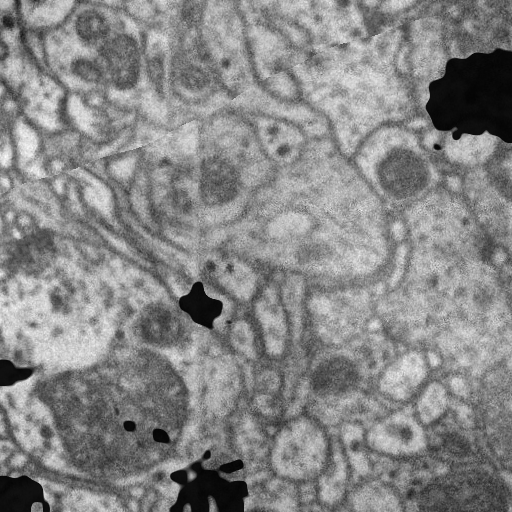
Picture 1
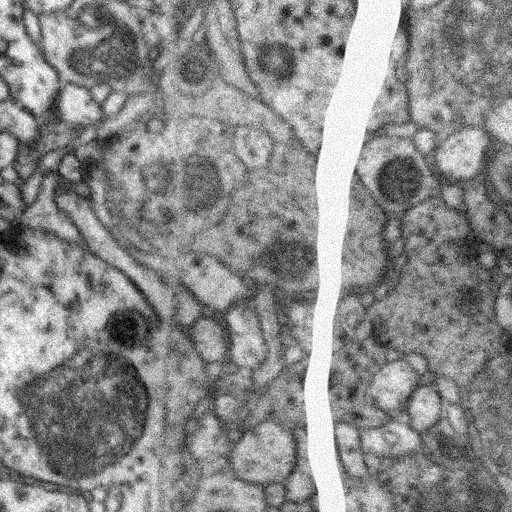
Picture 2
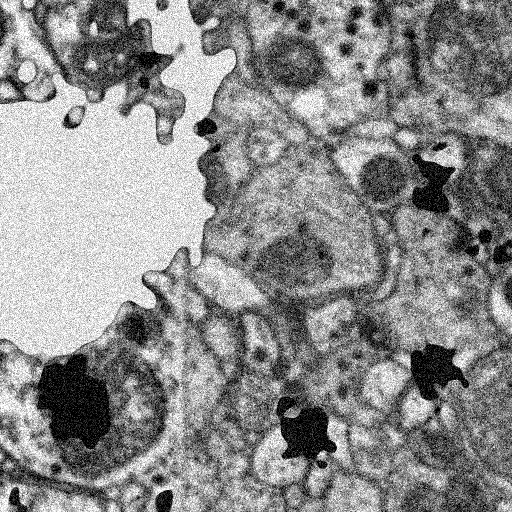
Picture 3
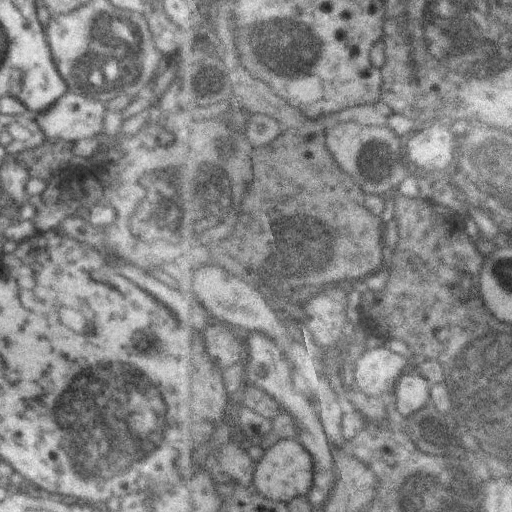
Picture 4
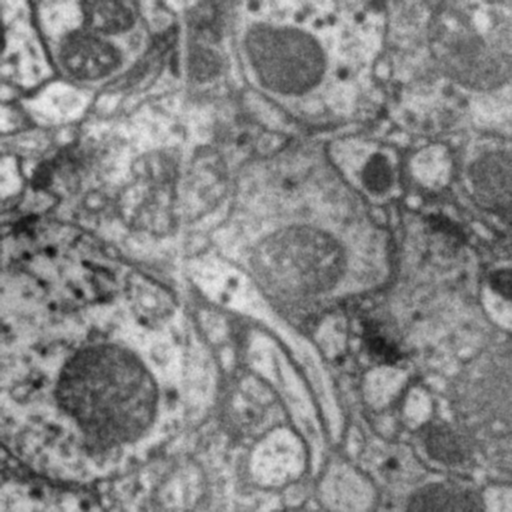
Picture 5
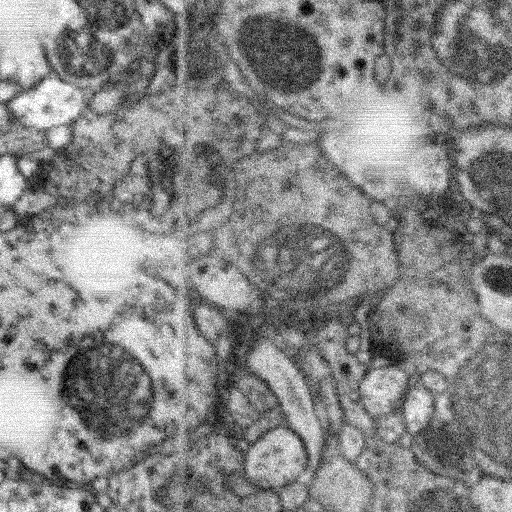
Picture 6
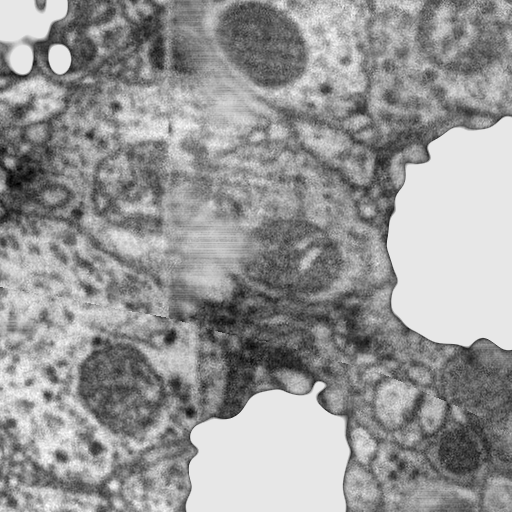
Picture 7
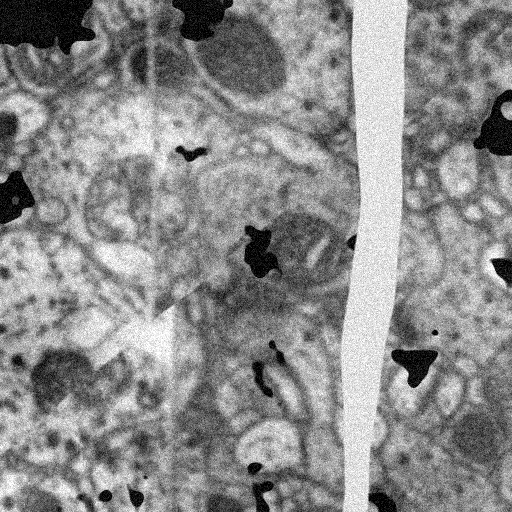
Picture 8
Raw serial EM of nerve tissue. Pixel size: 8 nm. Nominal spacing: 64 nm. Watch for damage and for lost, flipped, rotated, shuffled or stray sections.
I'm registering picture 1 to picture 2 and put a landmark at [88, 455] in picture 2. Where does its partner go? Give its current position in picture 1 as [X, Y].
[120, 451]

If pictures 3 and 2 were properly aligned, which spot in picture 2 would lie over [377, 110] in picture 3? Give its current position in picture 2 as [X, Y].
[394, 111]

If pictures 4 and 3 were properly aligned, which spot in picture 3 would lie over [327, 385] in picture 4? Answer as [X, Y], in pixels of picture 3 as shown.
[332, 399]

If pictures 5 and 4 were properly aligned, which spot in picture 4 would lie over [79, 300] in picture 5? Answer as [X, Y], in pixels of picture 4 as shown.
[84, 314]

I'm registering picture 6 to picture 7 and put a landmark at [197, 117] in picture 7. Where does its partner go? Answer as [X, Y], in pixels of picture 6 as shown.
[211, 121]

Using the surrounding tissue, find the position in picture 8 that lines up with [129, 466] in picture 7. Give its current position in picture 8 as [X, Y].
[100, 451]

